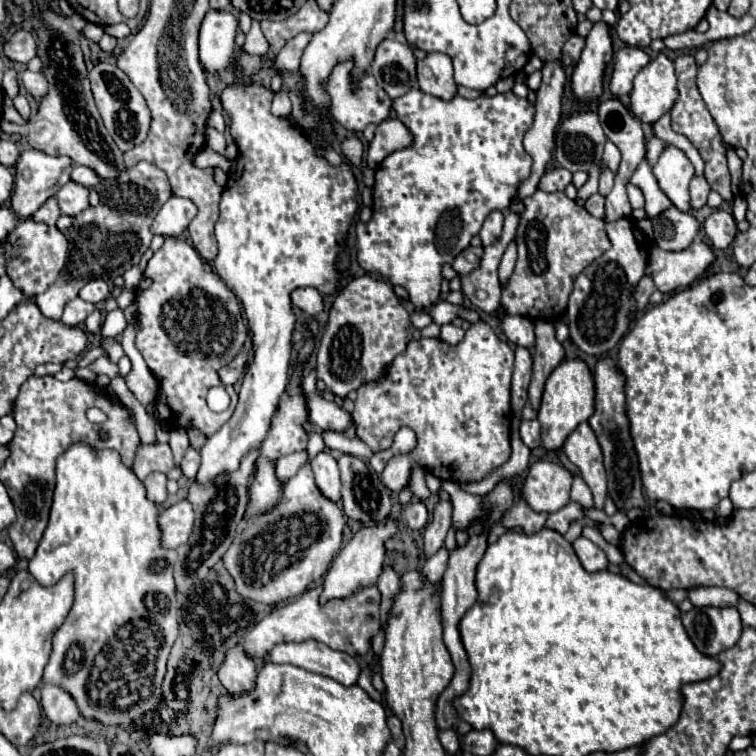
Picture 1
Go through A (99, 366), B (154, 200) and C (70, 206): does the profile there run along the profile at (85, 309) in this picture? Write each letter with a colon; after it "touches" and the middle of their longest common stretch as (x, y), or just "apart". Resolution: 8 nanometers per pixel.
A: apart
B: touches (65, 305)
C: apart

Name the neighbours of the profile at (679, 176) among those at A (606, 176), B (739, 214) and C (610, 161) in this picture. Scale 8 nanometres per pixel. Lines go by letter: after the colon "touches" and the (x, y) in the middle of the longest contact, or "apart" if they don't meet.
A: apart
B: apart
C: apart

